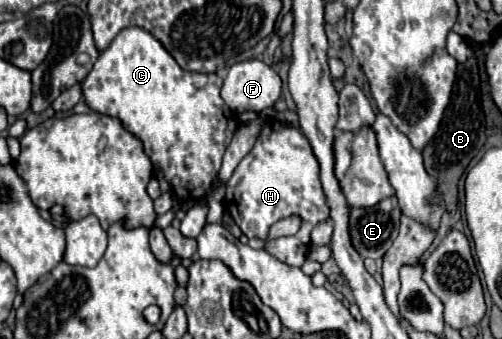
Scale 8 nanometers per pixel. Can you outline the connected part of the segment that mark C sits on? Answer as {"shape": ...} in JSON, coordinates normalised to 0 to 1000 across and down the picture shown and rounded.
{"shape":[[[257,80],[245,86],[209,150],[201,150],[185,204],[165,233],[165,286],[169,298],[177,298],[173,310],[185,327],[233,345],[253,386],[285,416],[289,451],[297,457],[305,487],[317,487],[325,499],[325,522],[341,540],[349,581],[361,599],[373,599],[408,581],[408,563],[416,558],[440,493],[444,451],[460,422],[464,392],[472,386],[468,333],[436,280],[440,245],[444,239],[432,215],[384,215],[361,204],[297,91],[281,80]]]}

